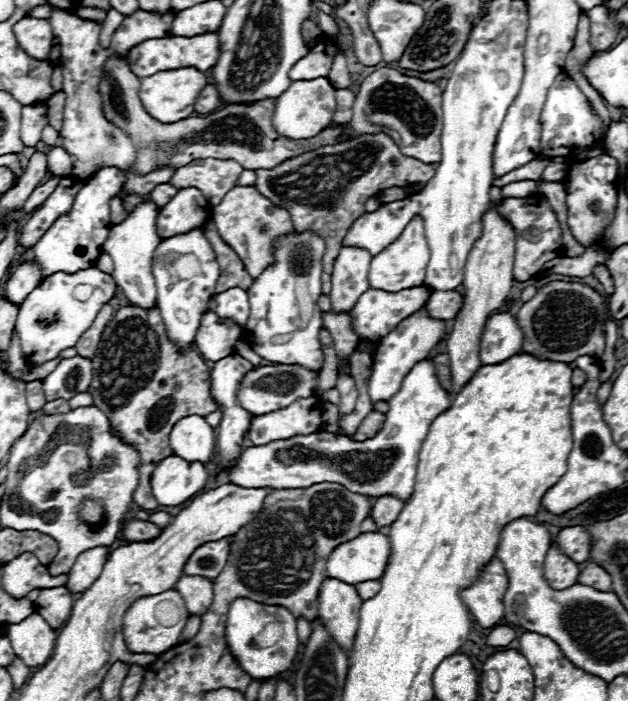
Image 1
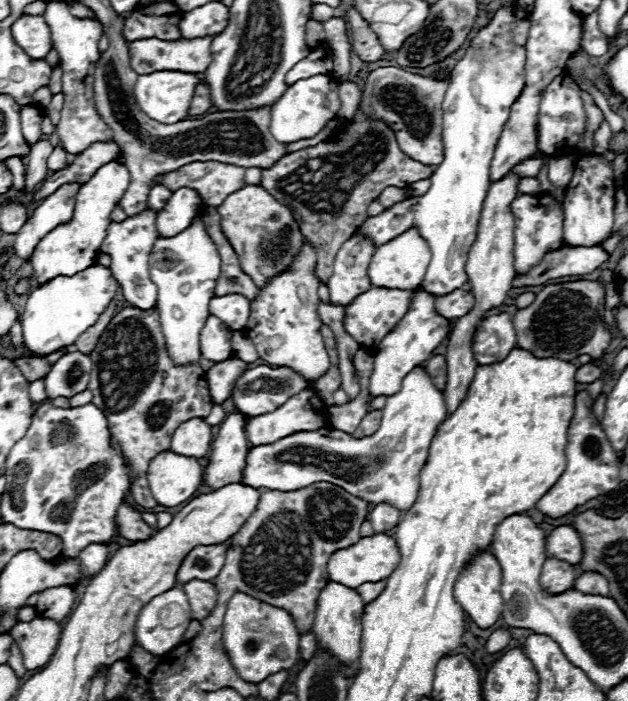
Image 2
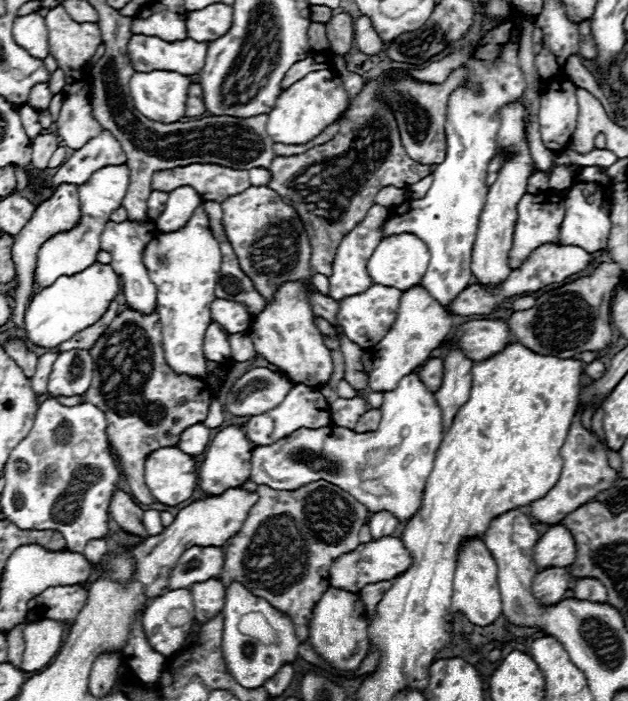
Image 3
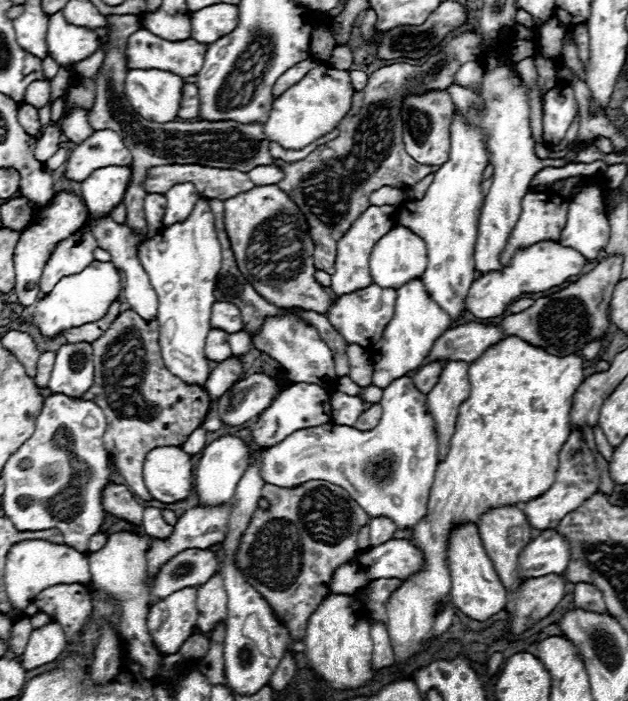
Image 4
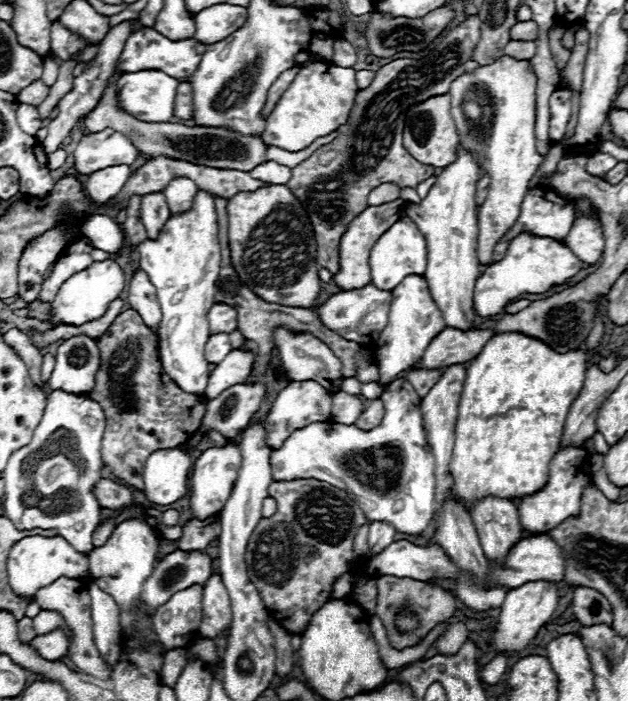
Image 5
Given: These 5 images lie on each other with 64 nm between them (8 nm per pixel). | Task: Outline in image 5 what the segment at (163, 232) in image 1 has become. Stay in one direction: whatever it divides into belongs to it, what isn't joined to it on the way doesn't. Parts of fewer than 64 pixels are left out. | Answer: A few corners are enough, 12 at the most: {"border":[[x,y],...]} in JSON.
{"border":[[174,178],[164,188],[170,214],[186,212],[194,200],[196,184]]}

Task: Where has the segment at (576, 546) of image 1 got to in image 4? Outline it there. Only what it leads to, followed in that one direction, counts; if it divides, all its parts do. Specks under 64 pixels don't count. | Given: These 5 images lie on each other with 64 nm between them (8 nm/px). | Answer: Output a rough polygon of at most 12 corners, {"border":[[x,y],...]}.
{"border":[[540,532],[518,556],[520,578],[564,574],[570,548]]}

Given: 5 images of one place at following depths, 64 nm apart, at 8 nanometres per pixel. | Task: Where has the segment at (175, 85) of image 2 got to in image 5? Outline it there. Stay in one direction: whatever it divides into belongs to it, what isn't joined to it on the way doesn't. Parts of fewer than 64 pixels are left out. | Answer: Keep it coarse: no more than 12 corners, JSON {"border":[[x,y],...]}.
{"border":[[142,70],[116,82],[118,104],[144,122],[168,122],[180,80]]}

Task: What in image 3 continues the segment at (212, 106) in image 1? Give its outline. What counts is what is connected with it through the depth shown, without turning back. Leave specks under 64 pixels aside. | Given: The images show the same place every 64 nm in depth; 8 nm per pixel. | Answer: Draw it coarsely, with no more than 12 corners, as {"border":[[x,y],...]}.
{"border":[[200,84],[188,88],[184,116],[204,114]]}

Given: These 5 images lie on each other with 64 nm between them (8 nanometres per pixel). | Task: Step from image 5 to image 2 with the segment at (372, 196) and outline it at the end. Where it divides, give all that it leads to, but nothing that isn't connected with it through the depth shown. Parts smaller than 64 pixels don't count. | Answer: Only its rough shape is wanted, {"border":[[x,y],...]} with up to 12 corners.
{"border":[[396,186],[384,188],[378,202],[384,208],[406,200],[406,190]]}

